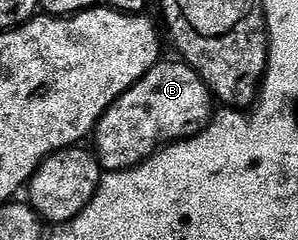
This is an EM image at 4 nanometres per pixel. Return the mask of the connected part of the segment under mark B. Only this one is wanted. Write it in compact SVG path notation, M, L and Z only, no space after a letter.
M183 60L165 61L158 61L157 65L150 68L132 88L119 95L111 104L111 108L107 108L105 115L97 122L95 157L100 162L102 171L132 170L156 154L161 147L200 134L209 125L210 117L215 110L215 99L205 87L205 82Z

